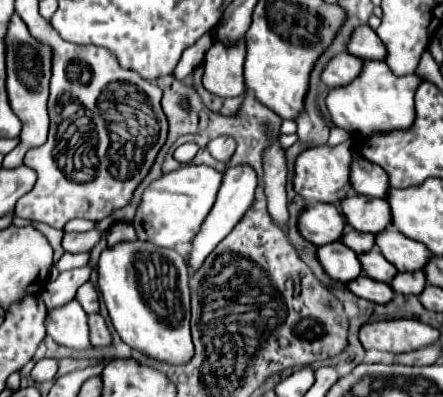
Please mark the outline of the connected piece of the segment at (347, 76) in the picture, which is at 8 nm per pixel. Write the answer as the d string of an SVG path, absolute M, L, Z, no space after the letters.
M344 52L338 54L322 72L322 82L330 88L338 88L342 84L350 84L350 80L354 80L354 76L358 76L358 72L362 70L364 60Z

